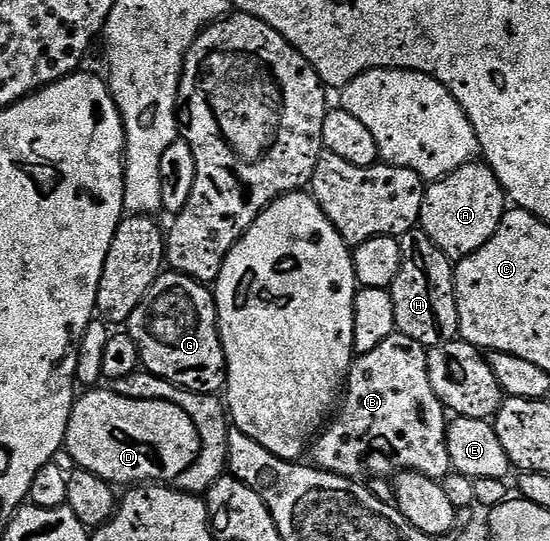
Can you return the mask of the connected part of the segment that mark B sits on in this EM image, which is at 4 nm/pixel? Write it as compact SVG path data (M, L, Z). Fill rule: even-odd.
M400 333L387 337L383 345L375 345L371 353L357 355L343 388L343 398L336 412L337 420L335 415L332 422L318 434L312 444L312 462L322 471L330 471L358 481L381 479L384 475L393 477L402 471L414 471L419 475L425 475L428 479L438 481L450 474L447 453L447 412L439 401L435 389L431 389L431 377L427 373L428 356L428 350L423 344L411 341L411 337Z

